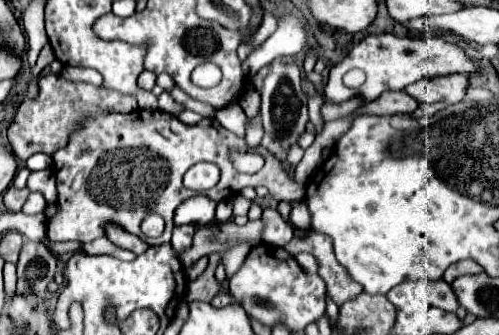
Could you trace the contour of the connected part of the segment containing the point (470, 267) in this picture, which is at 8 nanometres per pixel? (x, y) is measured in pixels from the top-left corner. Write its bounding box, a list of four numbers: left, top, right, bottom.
[443,260,483,282]

